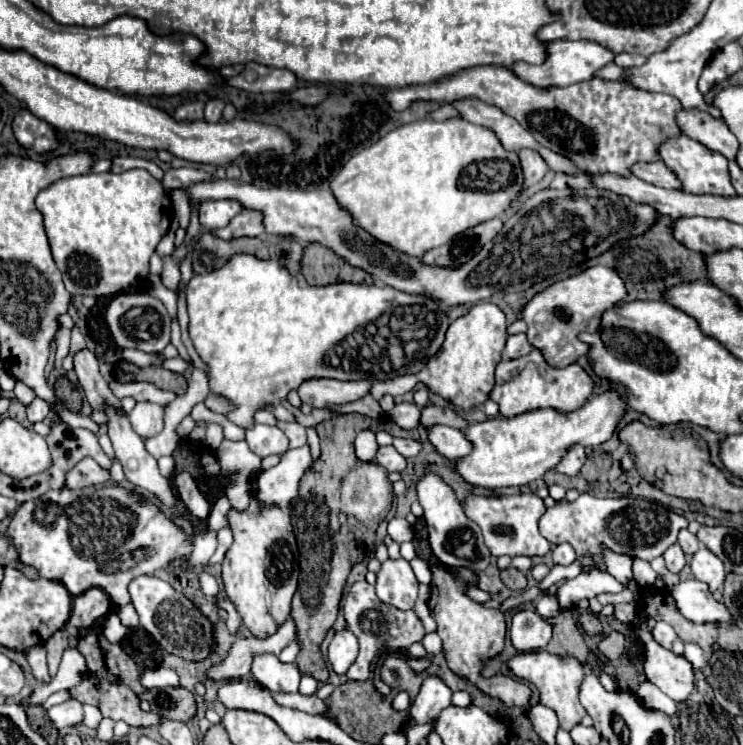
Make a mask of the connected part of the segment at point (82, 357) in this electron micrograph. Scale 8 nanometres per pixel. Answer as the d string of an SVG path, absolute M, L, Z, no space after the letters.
M79 349L73 353L73 369L93 409L103 409L105 403L113 403L117 409L121 409L119 399L113 395L107 381L101 377L97 357L89 349Z

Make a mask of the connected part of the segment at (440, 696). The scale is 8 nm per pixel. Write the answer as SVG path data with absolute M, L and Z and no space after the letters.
M427 675L423 679L419 695L415 697L415 701L411 705L409 725L435 719L451 703L451 695L453 695L453 691L439 675Z

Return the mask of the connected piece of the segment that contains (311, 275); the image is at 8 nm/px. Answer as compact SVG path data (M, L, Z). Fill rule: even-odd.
M309 243L305 247L305 257L301 259L301 273L307 283L335 283L335 281L353 281L353 283L371 283L371 275L359 267L353 267L335 251L321 243Z

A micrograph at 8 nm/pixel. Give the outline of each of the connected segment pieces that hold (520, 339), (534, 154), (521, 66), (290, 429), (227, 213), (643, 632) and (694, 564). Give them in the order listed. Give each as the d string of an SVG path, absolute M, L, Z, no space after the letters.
M517 333L517 335L509 335L507 339L507 345L505 345L505 353L507 357L515 359L515 357L521 357L521 355L527 355L531 351L531 343L527 339L525 333Z
M521 149L519 155L521 155L521 167L525 171L525 187L535 185L537 181L541 181L547 175L549 165L539 155L539 151L535 151L535 149Z
M551 41L547 45L547 59L543 65L527 65L527 63L515 63L511 69L521 75L521 79L529 79L529 83L537 83L537 87L569 87L575 83L591 81L597 71L609 63L613 63L615 55L611 49L593 43L593 41Z
M277 421L277 427L289 437L291 447L303 447L307 443L305 427L299 425L297 421Z
M219 199L219 201L203 201L199 209L199 219L205 229L221 229L225 227L239 211L241 203L235 199Z
M641 621L637 623L639 641L645 647L645 675L651 683L655 683L663 693L667 693L673 701L685 701L693 687L693 665L685 659L685 655L675 655L671 649L659 645L651 629Z
M701 547L693 559L691 559L691 571L699 581L705 581L711 591L719 589L725 581L725 565L721 559L709 551L707 547Z

